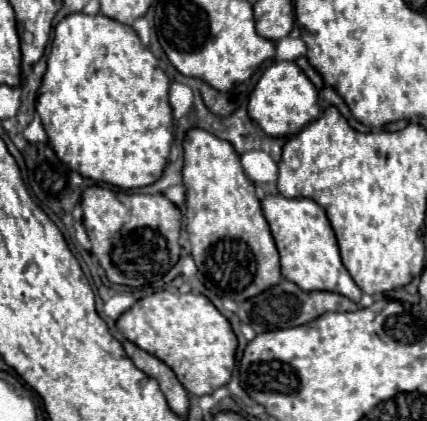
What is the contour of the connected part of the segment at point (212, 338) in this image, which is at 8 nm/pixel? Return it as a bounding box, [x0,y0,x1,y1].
[116,292,238,396]

